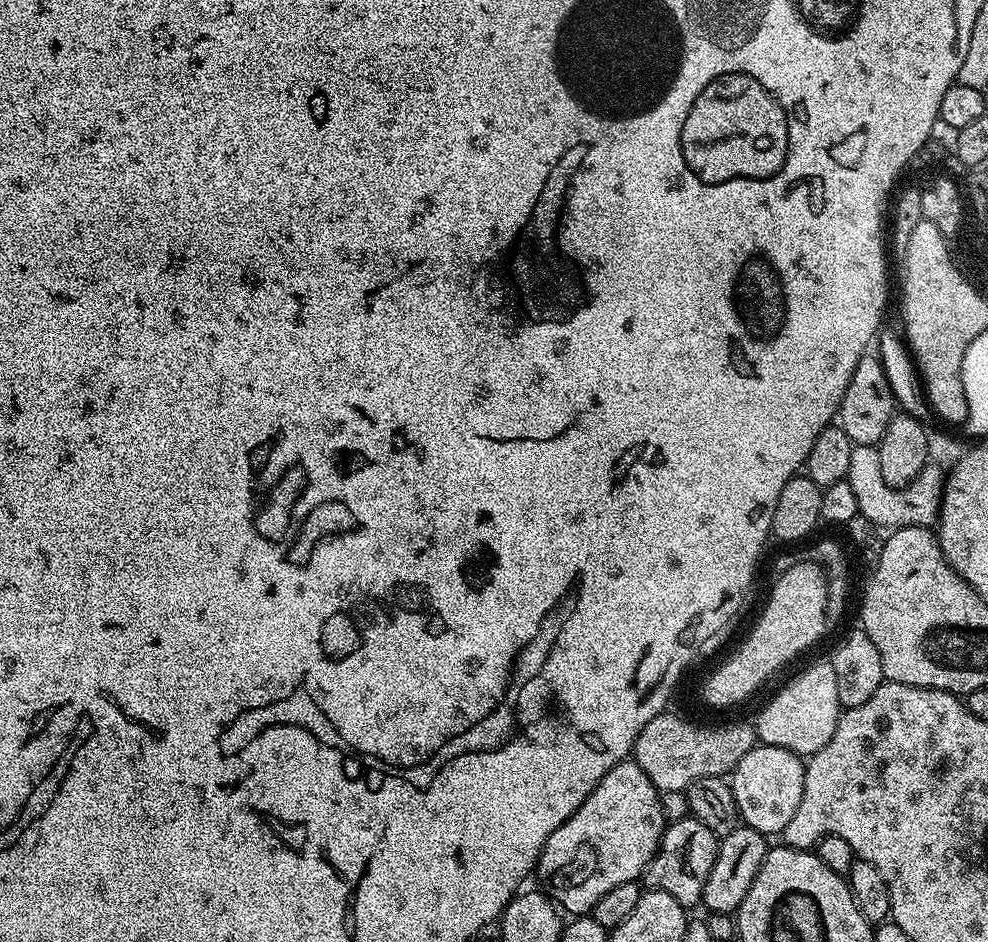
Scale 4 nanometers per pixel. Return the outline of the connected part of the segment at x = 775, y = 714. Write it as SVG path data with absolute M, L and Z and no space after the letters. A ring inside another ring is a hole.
M830 662L812 664L800 672L754 719L759 743L778 746L796 753L801 758L813 756L830 738L840 720L842 709L838 702L838 682Z

